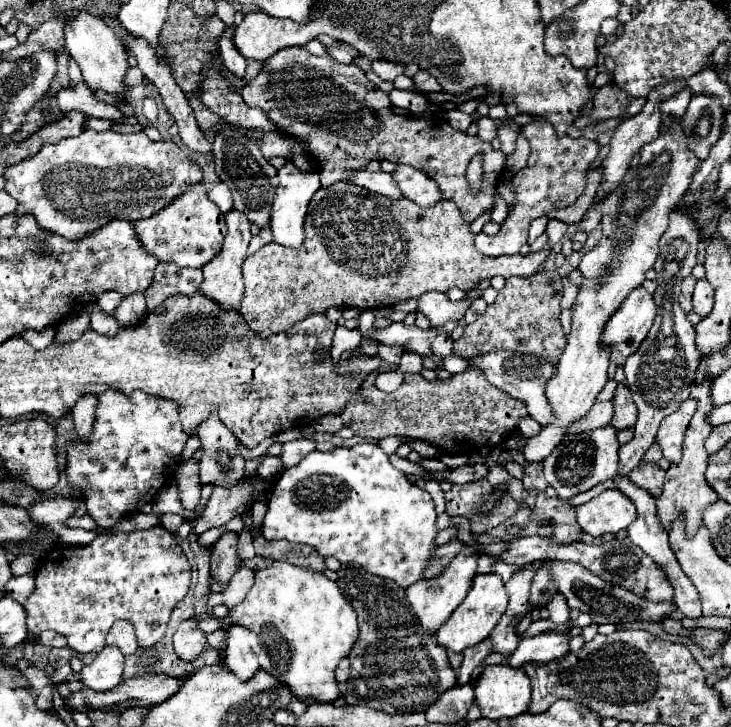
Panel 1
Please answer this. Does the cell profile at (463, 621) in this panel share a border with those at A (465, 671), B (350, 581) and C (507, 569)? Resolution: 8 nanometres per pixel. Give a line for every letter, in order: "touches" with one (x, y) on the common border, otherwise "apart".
A: touches (475, 644)
B: touches (439, 643)
C: touches (499, 577)

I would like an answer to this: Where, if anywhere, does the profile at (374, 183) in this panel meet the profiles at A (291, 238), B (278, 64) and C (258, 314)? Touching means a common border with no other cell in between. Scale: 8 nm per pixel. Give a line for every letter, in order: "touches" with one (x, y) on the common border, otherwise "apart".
A: apart
B: touches (353, 169)
C: touches (373, 192)

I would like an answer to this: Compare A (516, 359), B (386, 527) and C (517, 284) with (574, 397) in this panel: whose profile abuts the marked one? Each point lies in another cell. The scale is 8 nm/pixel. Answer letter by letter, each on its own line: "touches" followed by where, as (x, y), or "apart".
A: touches (547, 398)
B: apart
C: touches (562, 351)

